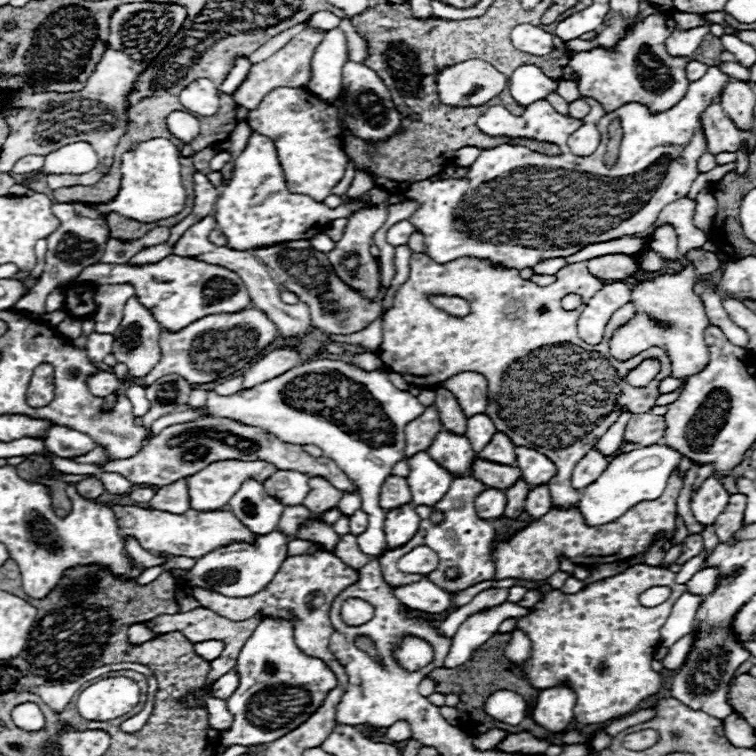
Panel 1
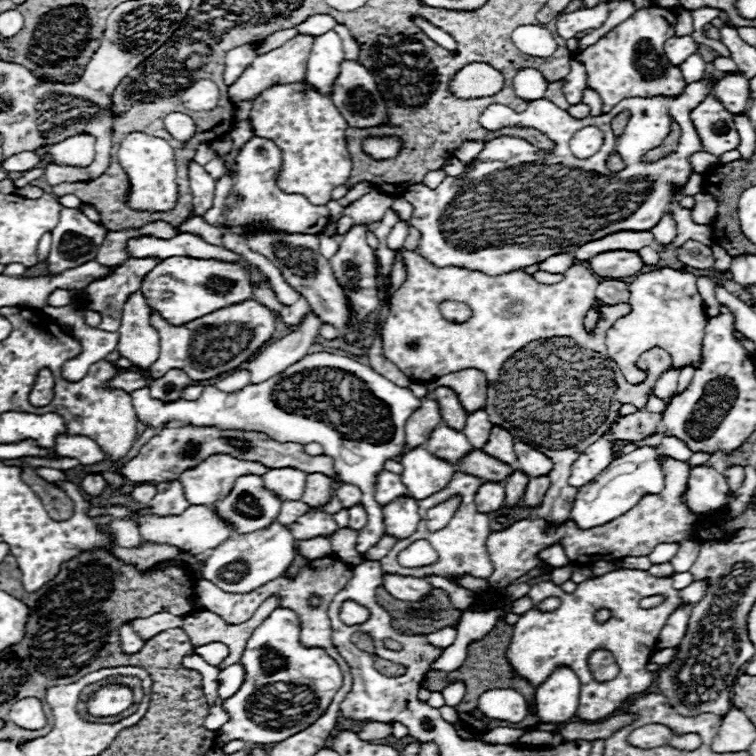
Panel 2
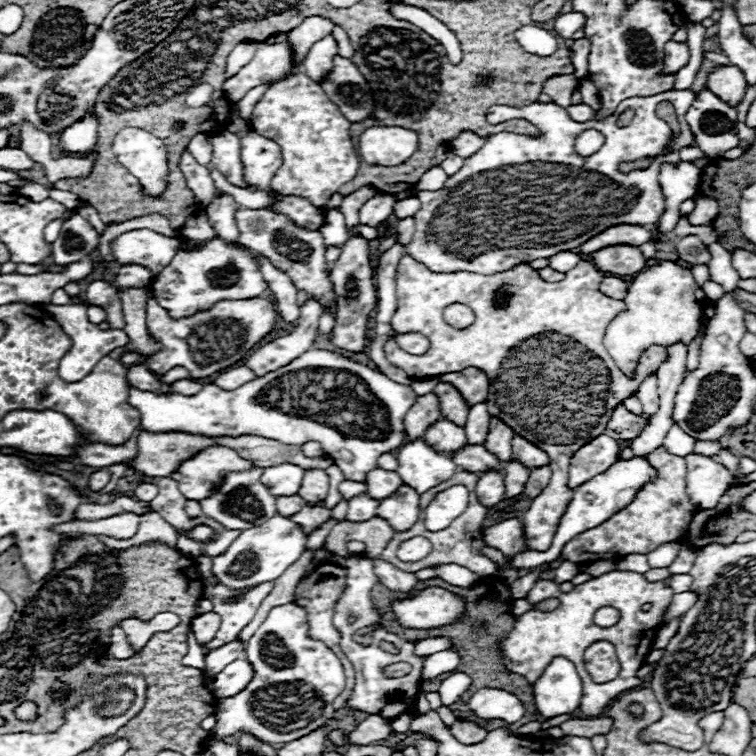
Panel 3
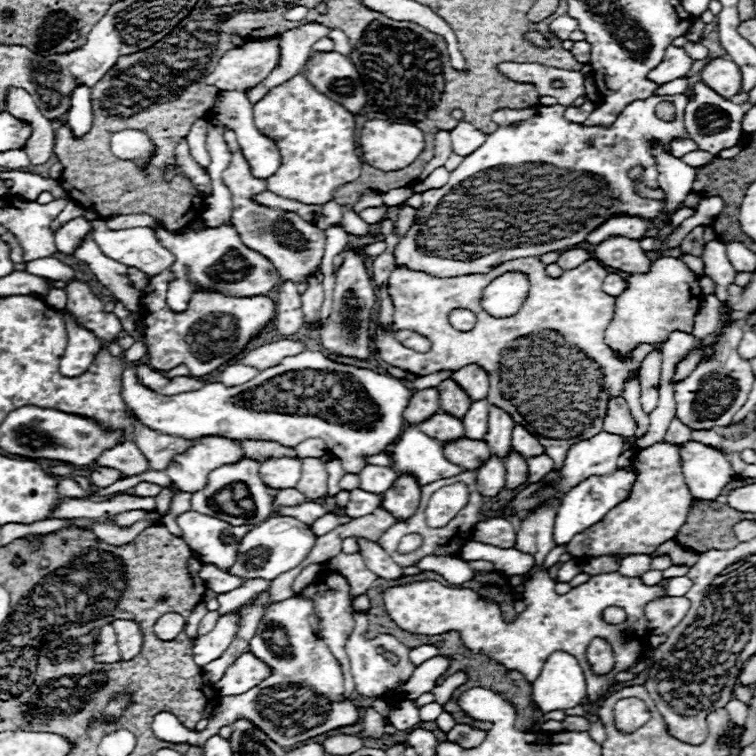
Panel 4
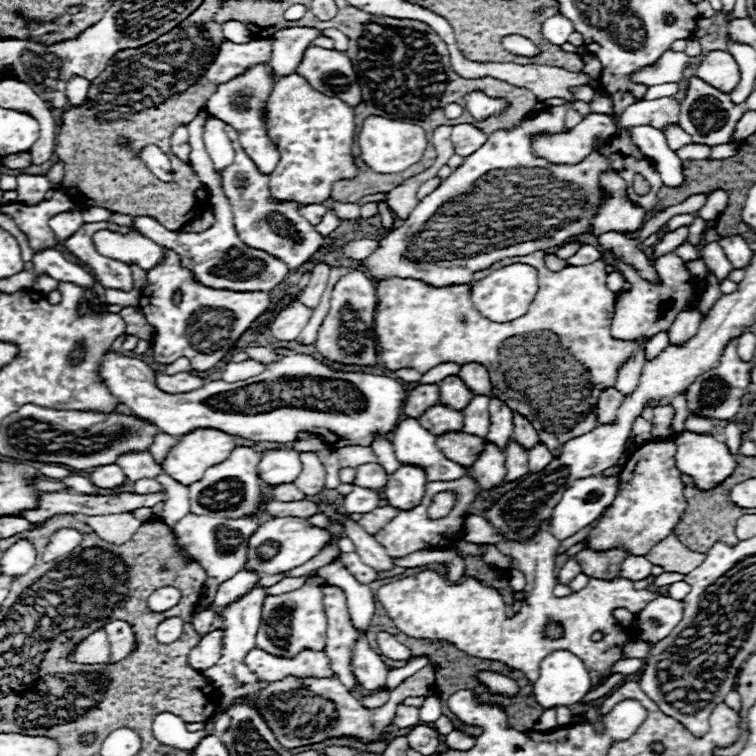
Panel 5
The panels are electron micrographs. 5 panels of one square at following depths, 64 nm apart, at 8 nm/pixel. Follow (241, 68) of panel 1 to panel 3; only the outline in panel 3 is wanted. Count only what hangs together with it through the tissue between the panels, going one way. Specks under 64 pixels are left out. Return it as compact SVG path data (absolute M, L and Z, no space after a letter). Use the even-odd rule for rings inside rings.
M241 42L230 52L226 60L226 76L236 74L242 66L247 64L254 56L255 49L250 42Z

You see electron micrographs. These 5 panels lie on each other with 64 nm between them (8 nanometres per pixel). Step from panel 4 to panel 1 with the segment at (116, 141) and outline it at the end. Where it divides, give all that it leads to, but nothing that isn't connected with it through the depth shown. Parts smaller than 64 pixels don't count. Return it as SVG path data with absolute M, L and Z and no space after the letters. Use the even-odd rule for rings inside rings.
M152 138L136 144L132 150L122 154L122 188L118 196L110 204L80 203L80 216L97 219L104 218L108 212L118 212L140 222L154 222L178 214L186 200L178 158L178 148L166 138Z

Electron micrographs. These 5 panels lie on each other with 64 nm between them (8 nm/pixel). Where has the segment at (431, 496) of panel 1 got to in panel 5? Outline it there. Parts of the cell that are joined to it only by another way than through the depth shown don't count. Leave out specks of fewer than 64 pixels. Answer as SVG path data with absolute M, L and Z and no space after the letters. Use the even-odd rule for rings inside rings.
M404 418L392 432L392 446L402 464L424 466L428 480L458 480L466 468L448 460L436 446L436 436L420 426L416 418Z

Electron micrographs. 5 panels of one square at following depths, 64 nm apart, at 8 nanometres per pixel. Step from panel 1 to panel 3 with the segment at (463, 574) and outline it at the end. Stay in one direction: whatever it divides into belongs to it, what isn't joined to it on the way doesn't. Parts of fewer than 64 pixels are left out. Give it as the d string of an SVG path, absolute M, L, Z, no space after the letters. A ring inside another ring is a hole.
M462 470L462 472L456 472L450 480L444 480L442 484L438 484L438 486L426 490L426 492L420 496L420 508L422 508L422 514L420 514L418 522L416 522L412 528L404 530L404 532L394 532L392 540L388 542L388 546L386 546L384 552L382 552L384 558L386 558L388 562L392 562L394 566L398 566L400 570L404 570L404 572L414 572L414 570L420 570L420 568L428 568L428 566L432 566L432 564L448 564L448 562L456 562L456 564L460 564L460 566L472 570L472 572L478 574L478 576L484 576L484 578L486 578L486 576L492 576L492 574L496 572L496 564L494 564L492 560L484 558L484 556L474 554L474 546L482 546L482 544L484 544L484 542L482 542L482 524L484 524L484 518L486 518L486 508L478 502L478 496L476 496L476 492L474 492L476 482L478 482L478 474L474 474L474 472L464 472L464 470ZM454 484L464 484L464 486L468 488L468 492L470 492L468 508L466 508L456 520L452 520L452 524L450 524L448 528L438 530L438 532L430 532L430 530L426 530L426 528L424 528L424 510L428 508L430 500L432 500L440 490L446 490L446 488L450 488L450 486L454 486ZM410 536L424 536L424 538L430 540L432 550L430 550L430 554L428 554L426 558L416 560L416 562L402 562L402 560L396 556L398 544L400 544L402 540L410 538Z

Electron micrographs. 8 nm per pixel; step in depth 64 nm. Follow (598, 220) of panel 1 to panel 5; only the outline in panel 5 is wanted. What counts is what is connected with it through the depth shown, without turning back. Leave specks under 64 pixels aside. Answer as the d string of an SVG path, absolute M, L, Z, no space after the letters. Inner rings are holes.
M658 98L658 100L640 100L624 108L622 124L636 126L648 124L654 128L664 130L668 122L678 122L678 102L672 98ZM550 106L532 120L524 120L516 130L490 134L488 142L464 158L462 166L432 194L420 200L412 216L400 228L380 238L378 248L368 258L360 260L358 266L364 268L376 284L384 278L416 278L440 288L466 284L472 272L484 270L496 260L560 246L568 238L588 232L590 218L596 212L594 208L600 204L598 174L608 164L620 170L622 178L628 182L630 198L636 204L644 210L654 208L656 192L662 186L660 176L652 170L650 160L630 142L628 134L620 130L576 166L554 166L532 154L530 134L564 132L566 110L566 106ZM526 168L536 170L536 174L524 174ZM636 174L642 174L650 184L650 192L644 196L638 196L632 188ZM566 228L572 228L572 232L560 234Z

